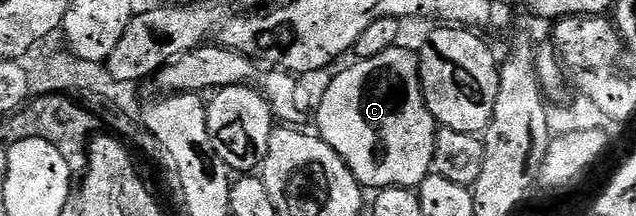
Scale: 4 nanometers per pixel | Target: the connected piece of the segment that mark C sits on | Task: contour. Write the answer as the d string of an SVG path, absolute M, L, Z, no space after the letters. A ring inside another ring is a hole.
M395 45L376 57L359 60L332 78L320 105L314 111L317 134L345 160L360 186L371 191L389 187L421 186L433 170L438 124L423 97L419 54Z

